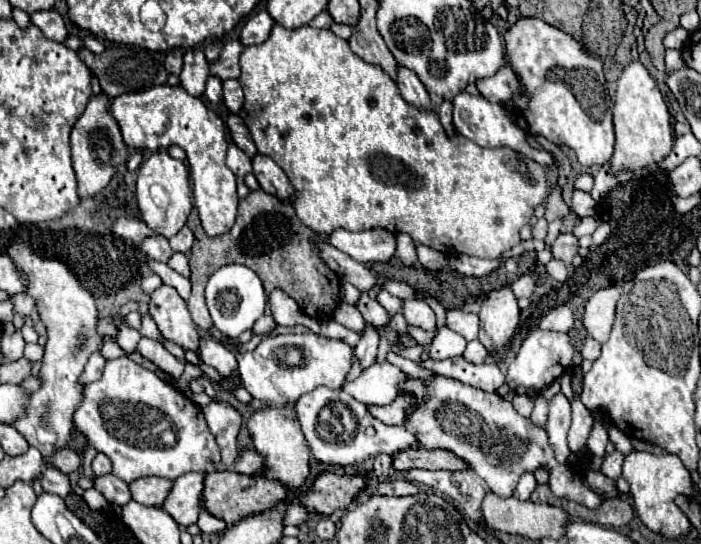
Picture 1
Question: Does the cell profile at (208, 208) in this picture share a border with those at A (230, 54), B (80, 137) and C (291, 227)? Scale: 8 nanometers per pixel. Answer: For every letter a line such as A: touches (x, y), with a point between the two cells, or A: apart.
A: apart
B: touches (117, 125)
C: touches (222, 233)

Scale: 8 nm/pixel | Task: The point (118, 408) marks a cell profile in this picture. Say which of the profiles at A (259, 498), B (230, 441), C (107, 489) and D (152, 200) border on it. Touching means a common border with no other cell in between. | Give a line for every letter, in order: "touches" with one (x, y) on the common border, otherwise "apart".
A: touches (213, 470)
B: touches (212, 434)
C: touches (119, 477)
D: apart

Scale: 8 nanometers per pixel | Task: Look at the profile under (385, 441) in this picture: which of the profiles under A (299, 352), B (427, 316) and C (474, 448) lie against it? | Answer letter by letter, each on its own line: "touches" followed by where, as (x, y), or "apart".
A: touches (316, 388)
B: apart
C: touches (411, 432)

